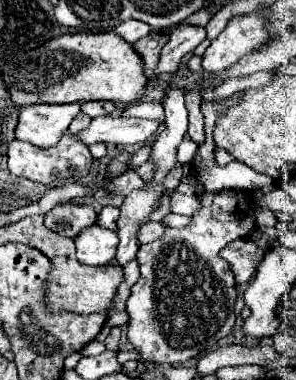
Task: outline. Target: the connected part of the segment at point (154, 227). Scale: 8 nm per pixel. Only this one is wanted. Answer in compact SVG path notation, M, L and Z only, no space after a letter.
M147 222L147 224L141 226L141 232L137 232L137 242L141 242L141 244L153 242L153 238L161 238L163 236L163 230L165 230L163 224Z

